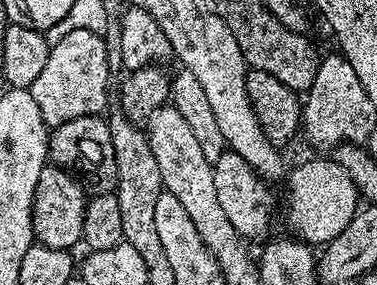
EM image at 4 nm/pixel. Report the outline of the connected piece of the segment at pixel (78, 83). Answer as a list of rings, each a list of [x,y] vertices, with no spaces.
[[[72,29],[72,33],[64,33],[64,37],[51,46],[48,61],[29,90],[40,108],[40,117],[44,117],[47,128],[53,129],[76,117],[102,115],[110,78],[112,72],[106,56],[105,38],[97,31]]]

